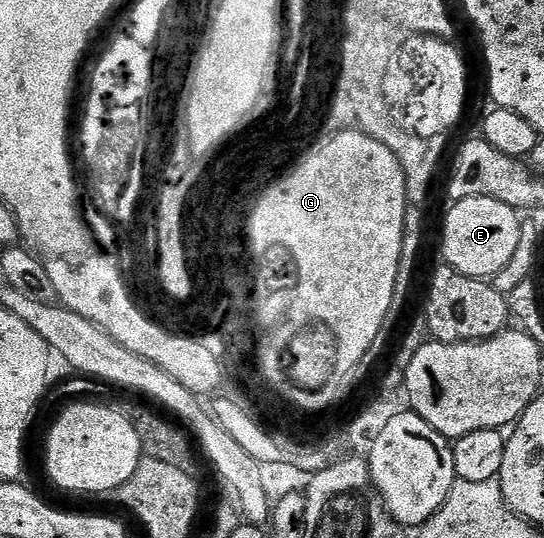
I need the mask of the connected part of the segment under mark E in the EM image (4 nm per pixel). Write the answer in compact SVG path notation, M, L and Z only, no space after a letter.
M472 196L456 201L453 209L445 216L445 225L441 228L441 252L445 255L444 263L448 267L459 270L459 274L476 276L478 278L492 278L503 270L515 258L515 250L519 250L522 217L519 218L518 209L507 206L507 202L499 202L495 198Z

